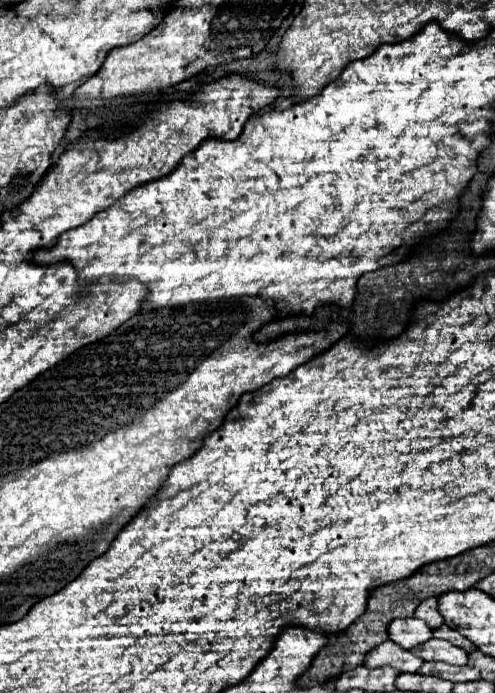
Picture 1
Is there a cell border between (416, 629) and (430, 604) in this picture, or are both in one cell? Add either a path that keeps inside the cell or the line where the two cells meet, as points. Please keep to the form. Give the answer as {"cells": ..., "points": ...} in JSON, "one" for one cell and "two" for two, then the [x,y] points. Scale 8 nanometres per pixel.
{"cells":"two","points":[[413,617],[424,620],[427,623],[427,626],[429,626],[429,628],[432,631]]}

